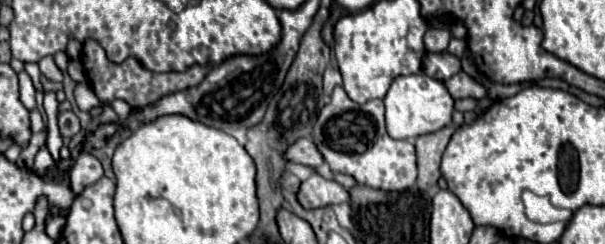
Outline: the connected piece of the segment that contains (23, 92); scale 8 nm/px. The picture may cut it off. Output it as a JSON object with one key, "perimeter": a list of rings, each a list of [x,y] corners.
{"perimeter":[[[20,71],[18,77],[20,77],[20,99],[22,99],[26,109],[34,109],[36,107],[36,99],[34,99],[32,79],[30,79],[30,75],[26,71]]]}

